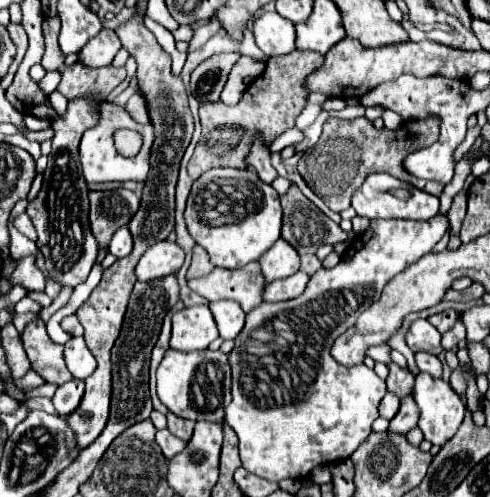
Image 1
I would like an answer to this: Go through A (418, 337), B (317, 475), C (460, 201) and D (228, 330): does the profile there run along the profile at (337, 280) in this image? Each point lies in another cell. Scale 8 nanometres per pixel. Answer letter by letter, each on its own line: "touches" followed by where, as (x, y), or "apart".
A: apart
B: touches (316, 466)
C: touches (448, 219)
D: touches (242, 327)

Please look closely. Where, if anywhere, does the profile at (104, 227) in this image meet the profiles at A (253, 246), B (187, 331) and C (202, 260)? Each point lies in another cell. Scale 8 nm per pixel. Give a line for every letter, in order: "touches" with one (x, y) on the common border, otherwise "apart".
A: apart
B: apart
C: apart

